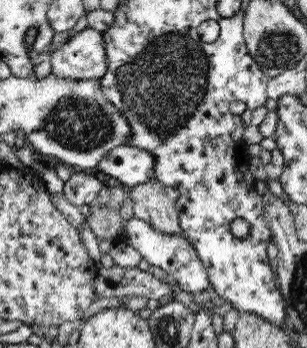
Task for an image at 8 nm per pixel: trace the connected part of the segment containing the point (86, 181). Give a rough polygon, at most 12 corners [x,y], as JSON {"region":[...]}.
{"region":[[76,170],[64,195],[77,208],[97,203],[103,184]]}

